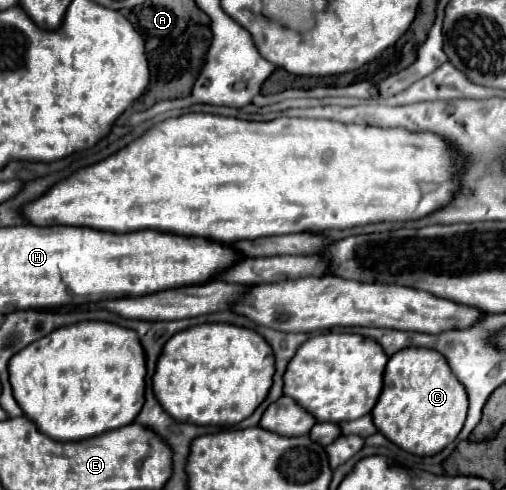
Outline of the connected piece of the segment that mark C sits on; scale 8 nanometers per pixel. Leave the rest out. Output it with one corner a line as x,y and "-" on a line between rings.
406,347
406,349
398,351
394,357
388,357
386,371
384,371
384,387
372,409
372,419
374,419
376,429
386,439
396,443
400,449
404,449
412,455
440,453
460,433
464,419
466,419
466,411
468,411
466,389
456,379
456,375
450,371
446,359
438,351
422,349
422,347

